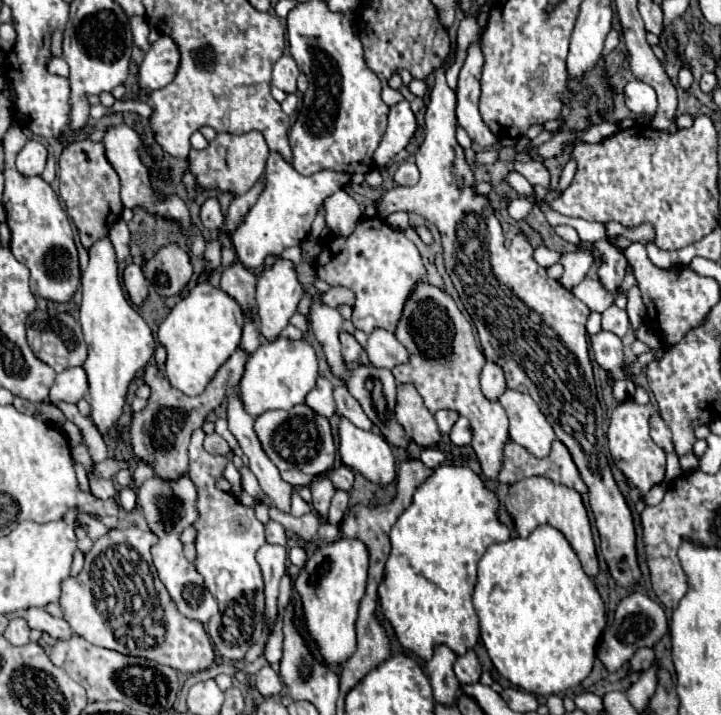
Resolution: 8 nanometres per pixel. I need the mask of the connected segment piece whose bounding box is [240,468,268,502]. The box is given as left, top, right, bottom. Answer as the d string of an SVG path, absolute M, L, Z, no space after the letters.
M242 468L240 474L242 474L242 488L244 488L250 496L254 496L254 498L258 498L258 500L262 500L262 502L268 502L268 498L264 496L264 492L262 492L256 476L254 476L248 468Z

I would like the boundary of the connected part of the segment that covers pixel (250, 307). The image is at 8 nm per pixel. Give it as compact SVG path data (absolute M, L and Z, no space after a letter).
M232 264L228 270L222 272L222 280L220 280L220 288L232 296L244 314L258 314L256 308L256 276L254 272L250 272L248 268L244 268L242 264Z

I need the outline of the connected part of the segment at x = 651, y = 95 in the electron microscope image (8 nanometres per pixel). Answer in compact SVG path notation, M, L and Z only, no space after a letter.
M634 80L634 82L628 82L628 86L624 88L624 98L626 98L626 106L634 112L634 114L640 114L640 116L654 116L656 110L658 110L658 100L656 100L656 92L640 82L640 80Z

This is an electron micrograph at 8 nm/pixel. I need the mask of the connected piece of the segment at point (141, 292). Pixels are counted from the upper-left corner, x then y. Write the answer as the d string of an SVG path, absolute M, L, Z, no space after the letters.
M128 264L126 270L124 270L124 286L128 290L128 296L134 304L142 304L144 298L148 296L148 284L146 284L146 278L142 274L142 268L138 264Z

